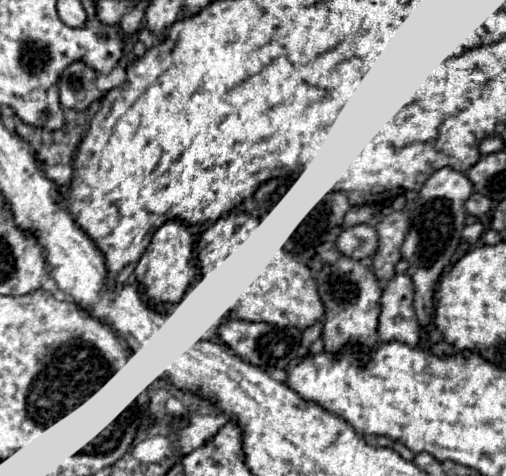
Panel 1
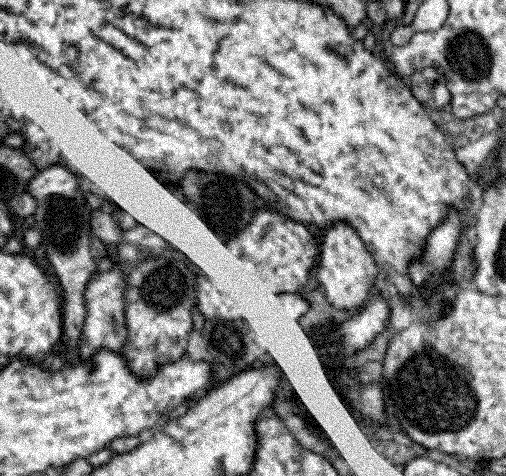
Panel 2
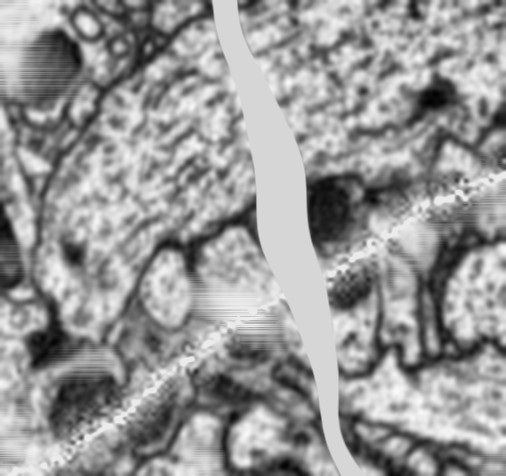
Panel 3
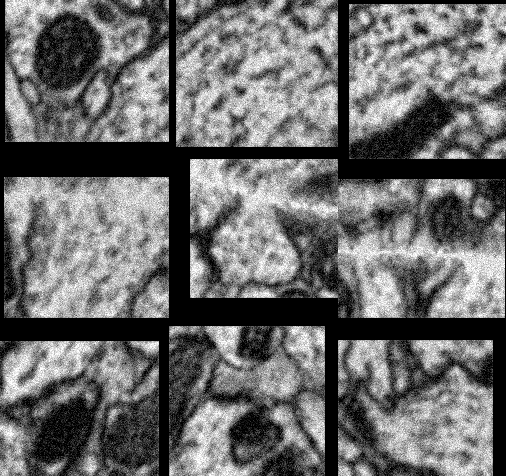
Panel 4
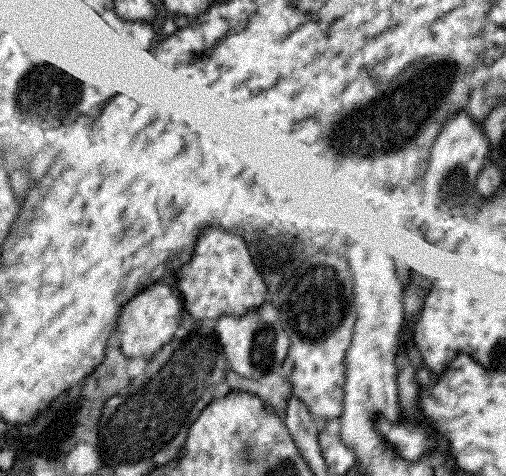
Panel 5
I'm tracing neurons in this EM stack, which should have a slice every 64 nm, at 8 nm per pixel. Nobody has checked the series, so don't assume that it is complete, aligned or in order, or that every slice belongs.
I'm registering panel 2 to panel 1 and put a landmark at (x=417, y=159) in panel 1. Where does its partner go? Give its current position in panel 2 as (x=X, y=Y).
(x=115, y=132)

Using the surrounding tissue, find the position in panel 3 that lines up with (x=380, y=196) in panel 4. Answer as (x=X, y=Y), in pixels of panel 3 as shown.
(x=395, y=167)

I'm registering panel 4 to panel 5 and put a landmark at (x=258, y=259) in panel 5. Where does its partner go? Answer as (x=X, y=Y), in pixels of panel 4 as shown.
(x=285, y=225)

